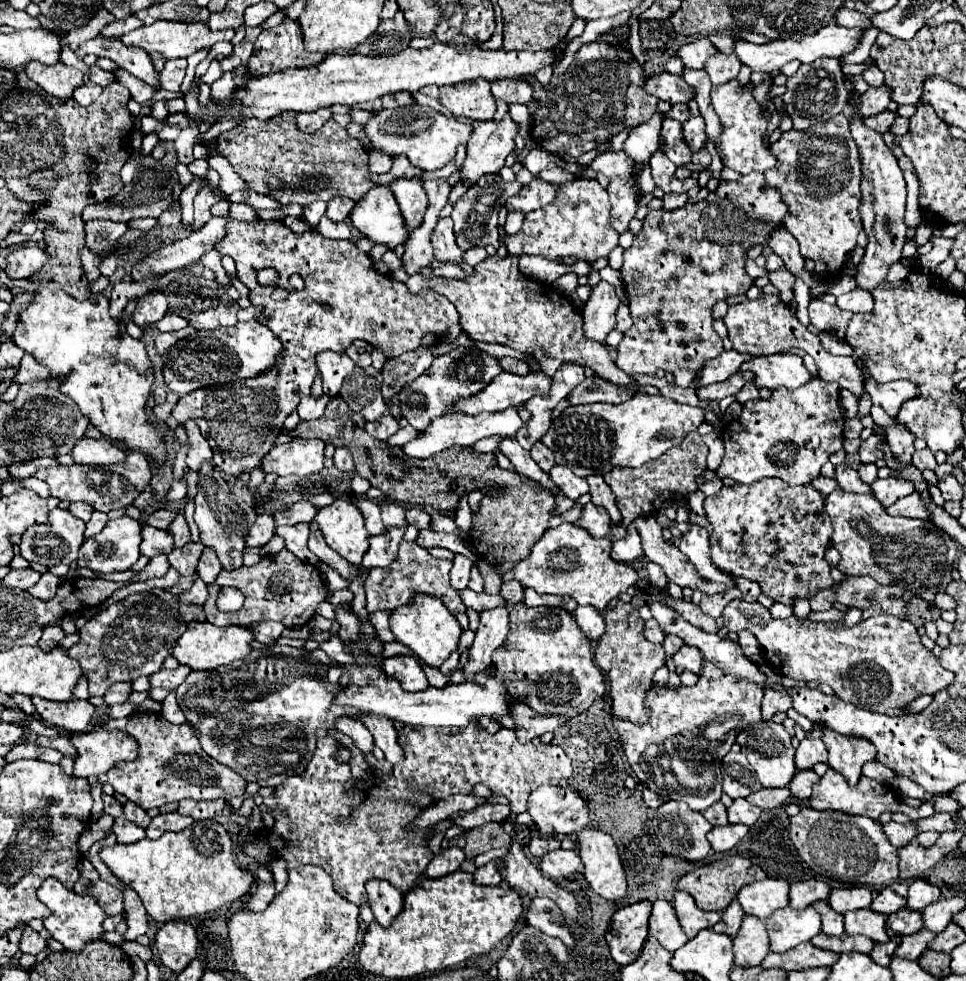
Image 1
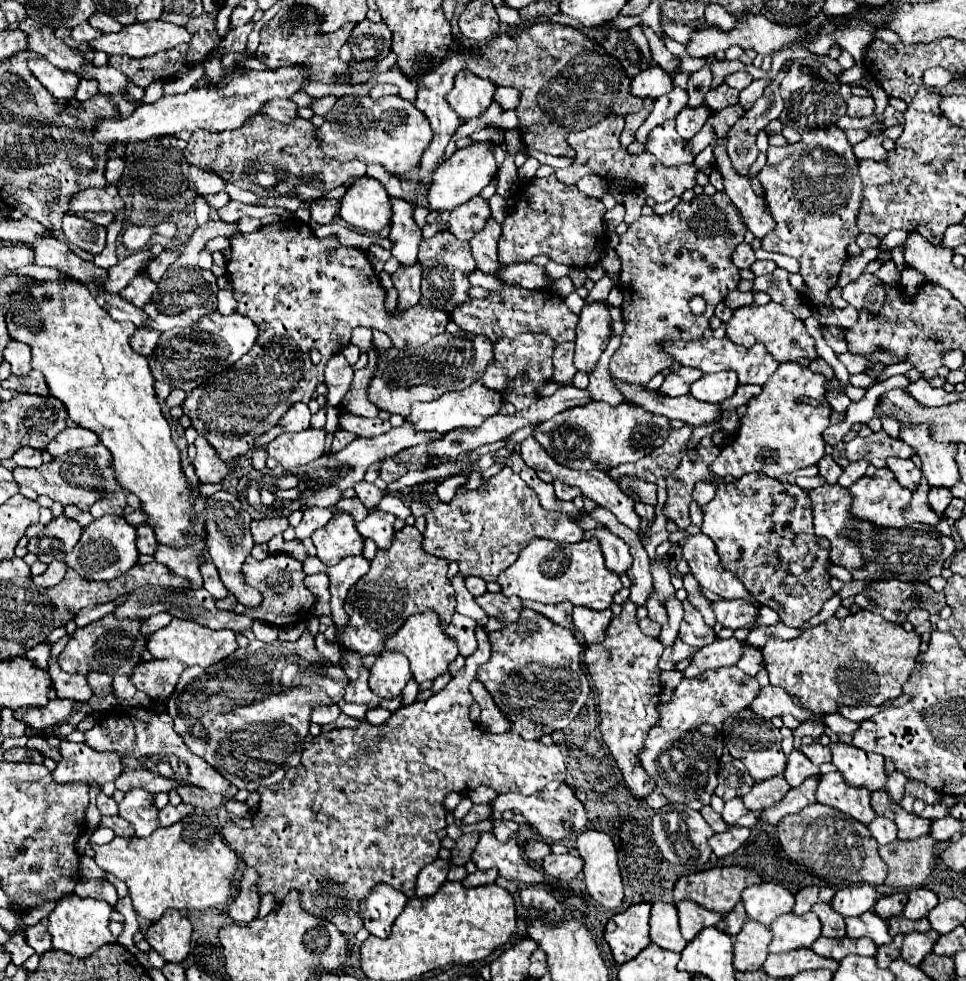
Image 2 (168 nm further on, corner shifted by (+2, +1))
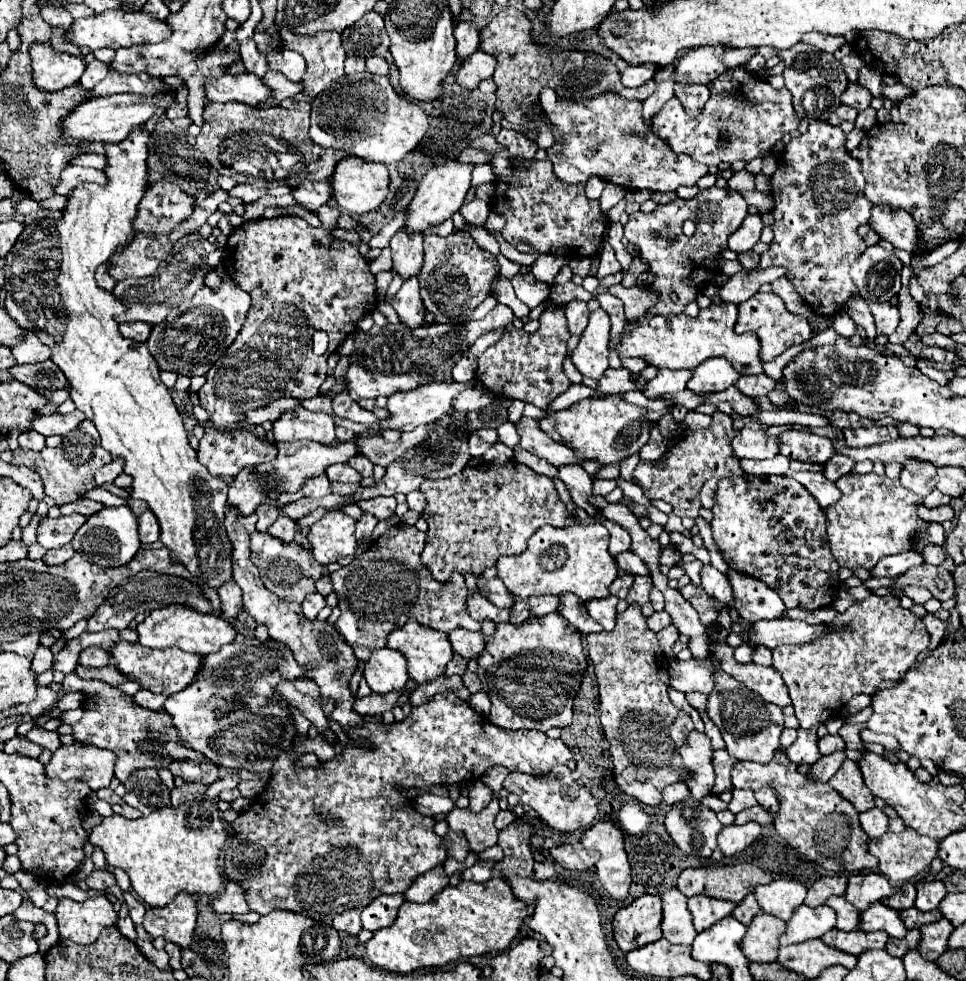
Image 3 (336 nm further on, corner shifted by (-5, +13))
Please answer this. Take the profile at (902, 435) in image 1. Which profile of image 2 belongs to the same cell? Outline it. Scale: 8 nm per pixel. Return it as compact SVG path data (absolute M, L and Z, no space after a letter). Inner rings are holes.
M890 456L886 458L886 466L894 472L896 480L908 488L908 490L914 490L922 478L922 472L914 466L912 460L904 460L904 458L896 458L896 456Z

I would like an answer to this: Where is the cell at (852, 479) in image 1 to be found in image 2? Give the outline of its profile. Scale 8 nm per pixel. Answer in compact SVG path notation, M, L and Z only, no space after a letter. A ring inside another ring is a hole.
M824 456L824 458L818 462L818 468L820 468L820 476L824 476L828 484L836 484L836 482L838 482L842 468L832 460L832 456Z

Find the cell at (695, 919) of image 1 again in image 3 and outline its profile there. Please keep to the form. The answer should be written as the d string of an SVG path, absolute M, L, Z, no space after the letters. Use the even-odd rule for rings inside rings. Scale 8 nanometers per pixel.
M693 896L689 898L689 910L693 914L693 924L697 932L707 930L715 922L727 918L733 912L735 904L729 900L717 900L709 896Z

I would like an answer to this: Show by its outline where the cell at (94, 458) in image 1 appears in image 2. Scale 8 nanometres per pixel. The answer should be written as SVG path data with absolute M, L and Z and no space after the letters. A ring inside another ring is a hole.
M66 428L60 432L60 436L56 436L56 440L52 440L48 444L48 452L52 456L62 456L68 454L72 450L78 448L88 448L88 446L96 446L100 444L100 440L96 440L96 434L92 430L86 428Z

